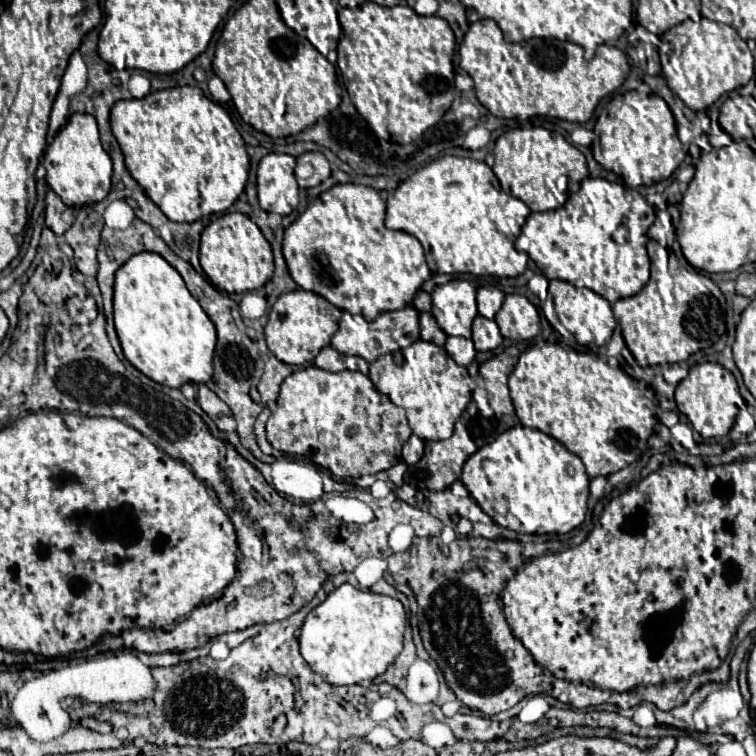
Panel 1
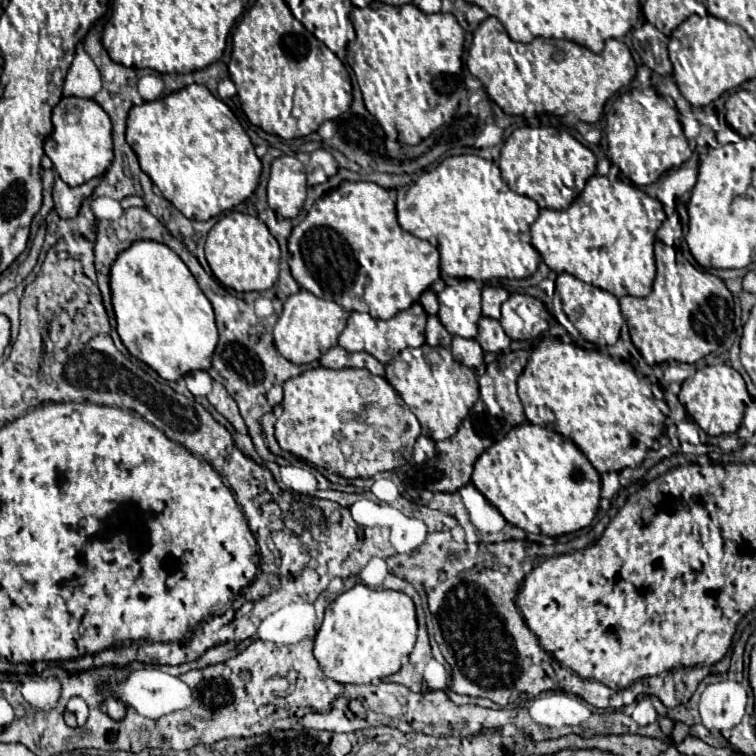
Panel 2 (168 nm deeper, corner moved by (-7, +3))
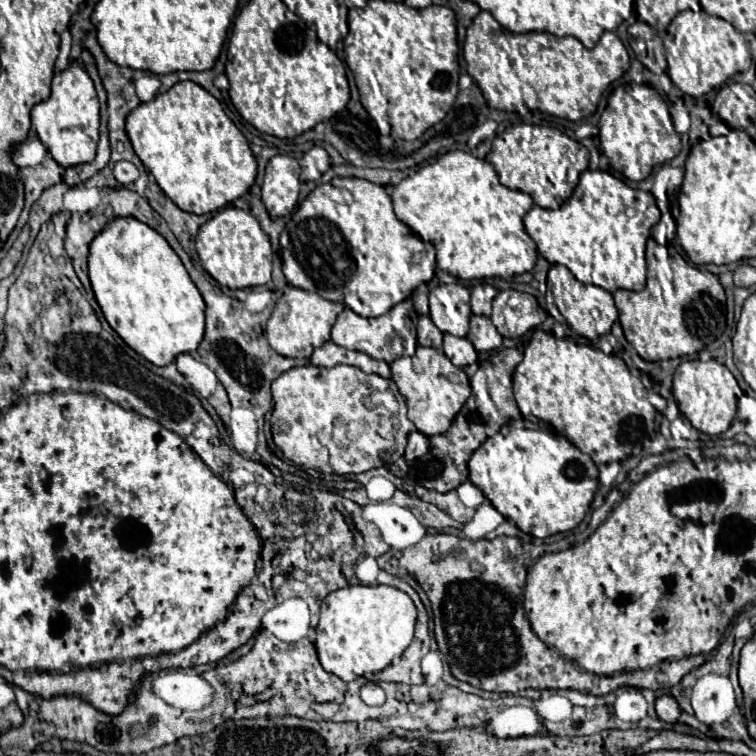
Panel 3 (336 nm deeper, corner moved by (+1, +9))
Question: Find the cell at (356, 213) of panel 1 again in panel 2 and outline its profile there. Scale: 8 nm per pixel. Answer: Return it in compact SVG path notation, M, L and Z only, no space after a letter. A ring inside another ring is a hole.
M344 181L340 187L328 191L326 195L322 195L322 197L314 203L314 207L308 211L308 215L304 217L304 221L292 229L292 235L290 235L290 239L288 239L288 249L290 249L290 255L292 255L292 257L290 257L292 277L296 279L296 283L298 283L302 289L314 293L316 297L330 299L330 301L342 305L342 307L348 309L348 311L364 311L364 313L370 313L372 317L378 317L378 319L390 319L390 317L394 317L398 311L408 309L408 307L410 307L412 303L416 303L418 297L440 277L440 255L438 255L438 249L432 247L428 241L422 241L422 239L414 237L412 233L404 231L404 229L398 225L398 219L396 219L396 203L394 203L390 191L384 189L384 187L380 187L380 185L376 185L376 183L368 183L368 181L356 181L356 183Z

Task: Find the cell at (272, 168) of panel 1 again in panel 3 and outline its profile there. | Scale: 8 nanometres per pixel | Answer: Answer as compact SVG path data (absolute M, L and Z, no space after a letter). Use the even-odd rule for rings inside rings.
M276 155L266 165L262 201L270 215L289 216L298 205L300 165L294 157Z

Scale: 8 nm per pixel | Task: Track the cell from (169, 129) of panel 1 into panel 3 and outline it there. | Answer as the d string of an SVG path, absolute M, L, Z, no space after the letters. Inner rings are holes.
M180 81L166 93L148 103L140 103L126 121L126 133L144 167L154 175L160 189L186 213L204 215L222 209L226 203L242 197L256 179L256 159L246 137L224 113L220 101L194 81Z

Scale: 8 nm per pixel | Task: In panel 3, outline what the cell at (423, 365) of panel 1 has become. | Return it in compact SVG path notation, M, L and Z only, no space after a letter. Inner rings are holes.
M416 347L416 353L412 357L400 357L392 365L392 381L398 385L400 395L406 399L408 405L408 419L416 425L420 433L426 437L444 433L456 413L462 409L464 401L470 395L470 381L468 375L456 367L442 349L432 347Z

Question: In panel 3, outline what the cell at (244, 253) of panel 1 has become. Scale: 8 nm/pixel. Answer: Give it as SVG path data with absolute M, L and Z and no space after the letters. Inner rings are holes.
M236 207L220 209L210 221L206 221L196 237L196 251L202 267L224 287L244 289L264 285L271 280L272 246L268 235L260 229L252 213Z

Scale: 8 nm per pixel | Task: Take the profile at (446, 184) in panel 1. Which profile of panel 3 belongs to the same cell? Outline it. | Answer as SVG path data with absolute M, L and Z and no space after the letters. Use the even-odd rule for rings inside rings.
M448 151L436 161L420 167L414 175L402 179L392 193L396 217L408 225L422 241L430 241L436 249L436 263L442 271L458 279L514 277L526 273L536 263L536 243L522 225L522 217L532 209L534 201L528 193L512 191L498 181L494 167L486 159L478 159L466 151Z

